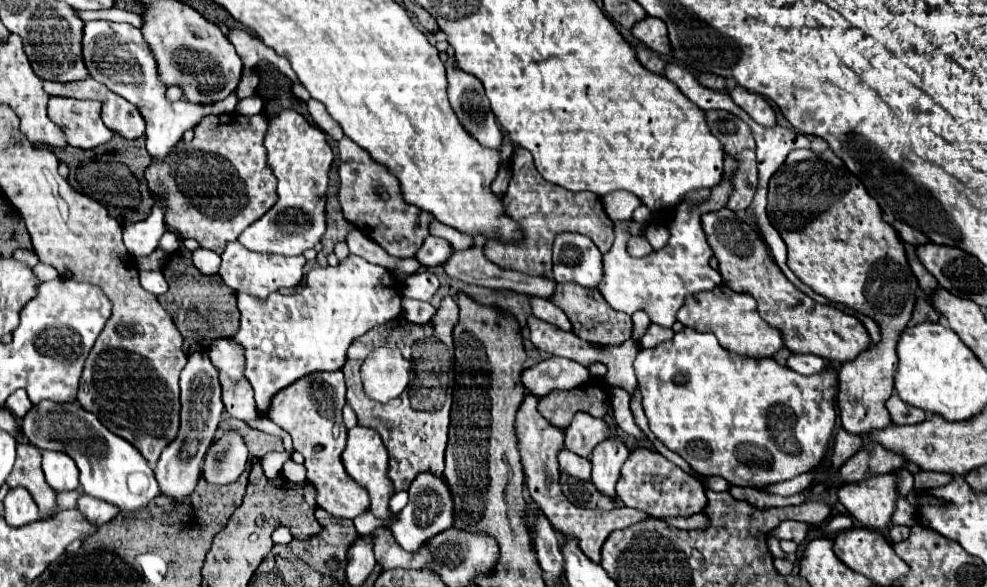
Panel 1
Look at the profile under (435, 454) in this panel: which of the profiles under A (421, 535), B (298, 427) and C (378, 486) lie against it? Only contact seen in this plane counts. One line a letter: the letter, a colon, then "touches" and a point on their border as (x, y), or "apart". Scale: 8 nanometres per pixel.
A: touches (423, 471)
B: touches (345, 385)
C: touches (386, 450)

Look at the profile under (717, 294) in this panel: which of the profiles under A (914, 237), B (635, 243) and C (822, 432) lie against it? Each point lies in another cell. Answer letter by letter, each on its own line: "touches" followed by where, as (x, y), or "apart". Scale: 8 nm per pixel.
A: apart
B: apart
C: touches (726, 348)

